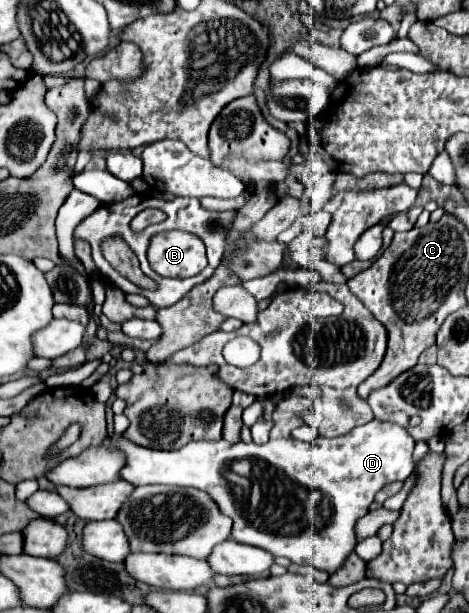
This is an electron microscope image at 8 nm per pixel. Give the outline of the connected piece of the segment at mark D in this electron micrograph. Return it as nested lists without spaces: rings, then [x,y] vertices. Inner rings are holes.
[[[376,418],[340,438],[318,438],[314,444],[294,438],[270,440],[262,446],[254,442],[238,442],[234,446],[226,440],[200,440],[180,450],[162,452],[138,446],[126,438],[116,438],[110,448],[120,450],[126,458],[120,474],[126,482],[134,486],[168,484],[204,490],[214,498],[222,514],[232,518],[232,540],[258,546],[272,556],[286,556],[296,564],[312,564],[330,574],[354,550],[354,524],[368,514],[374,494],[390,482],[404,482],[416,466],[412,460],[414,438],[410,438],[406,428]],[[242,458],[264,462],[264,480],[258,486],[260,498],[254,498],[252,492],[244,494],[244,490],[226,478],[224,470]]]

